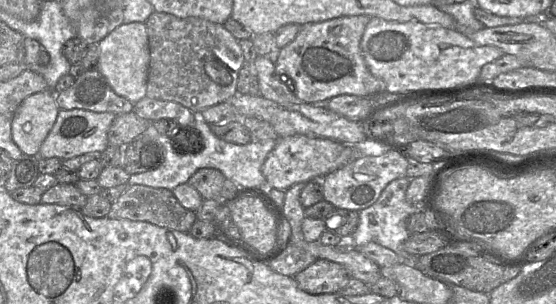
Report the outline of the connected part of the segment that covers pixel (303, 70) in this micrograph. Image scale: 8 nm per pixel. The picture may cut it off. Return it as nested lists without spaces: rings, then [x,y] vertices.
[[[343,16],[303,25],[295,39],[280,50],[274,65],[276,74],[292,79],[295,95],[307,104],[327,103],[338,95],[369,97],[386,91],[384,82],[368,69],[360,48],[370,18]]]

